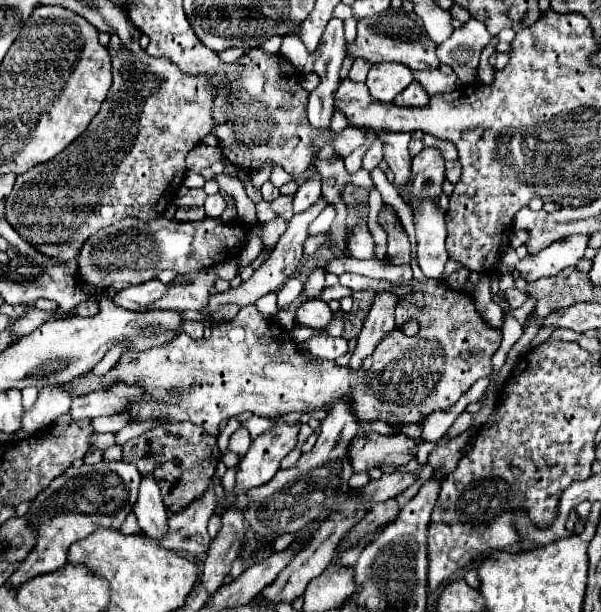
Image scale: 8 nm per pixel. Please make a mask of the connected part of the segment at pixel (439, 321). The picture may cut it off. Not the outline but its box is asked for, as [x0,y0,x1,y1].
[66,280,502,436]

